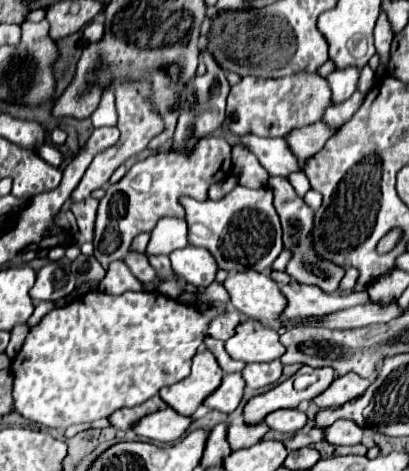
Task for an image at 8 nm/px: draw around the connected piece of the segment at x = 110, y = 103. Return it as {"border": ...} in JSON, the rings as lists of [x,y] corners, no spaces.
{"border":[[[108,88],[104,92],[98,110],[92,114],[92,124],[94,124],[94,128],[116,126],[118,124],[118,114],[114,110],[114,88]]]}

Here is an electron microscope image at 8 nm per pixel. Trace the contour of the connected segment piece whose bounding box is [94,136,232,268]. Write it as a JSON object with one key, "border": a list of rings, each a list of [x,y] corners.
{"border":[[[202,138],[190,154],[174,154],[174,150],[160,150],[136,162],[120,182],[112,184],[98,206],[94,230],[94,256],[106,268],[112,260],[122,260],[130,250],[134,236],[152,232],[156,222],[164,216],[184,218],[180,204],[182,196],[206,200],[208,188],[232,172],[232,146],[224,138]]]}

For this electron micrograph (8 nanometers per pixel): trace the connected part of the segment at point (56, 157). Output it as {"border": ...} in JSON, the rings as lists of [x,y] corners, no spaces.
{"border":[[[44,143],[38,149],[39,156],[52,166],[60,167],[64,161],[63,155],[54,146]]]}

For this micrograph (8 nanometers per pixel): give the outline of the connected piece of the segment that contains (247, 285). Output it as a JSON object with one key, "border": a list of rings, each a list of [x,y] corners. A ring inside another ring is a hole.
{"border":[[[256,270],[228,274],[224,288],[228,290],[230,302],[236,310],[262,324],[278,328],[276,318],[282,314],[286,298],[268,274]]]}

